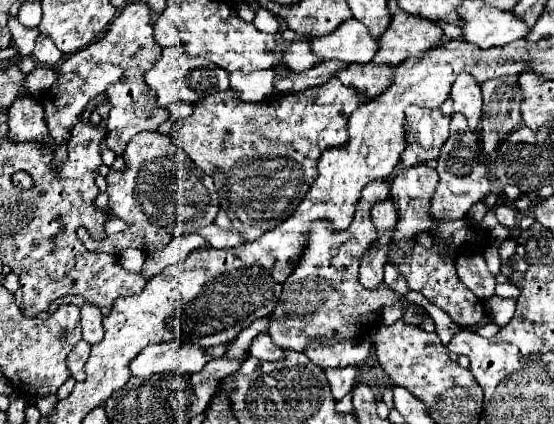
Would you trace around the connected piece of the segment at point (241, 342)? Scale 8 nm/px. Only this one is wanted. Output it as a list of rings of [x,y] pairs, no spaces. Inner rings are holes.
[[[270,318],[256,320],[256,324],[252,324],[250,328],[246,328],[244,332],[240,332],[240,336],[238,336],[234,342],[230,342],[230,348],[228,348],[226,356],[236,358],[236,360],[238,360],[238,358],[242,358],[242,356],[244,356],[244,352],[248,350],[248,346],[250,346],[250,342],[252,342],[258,334],[268,332],[268,320],[270,320]]]

